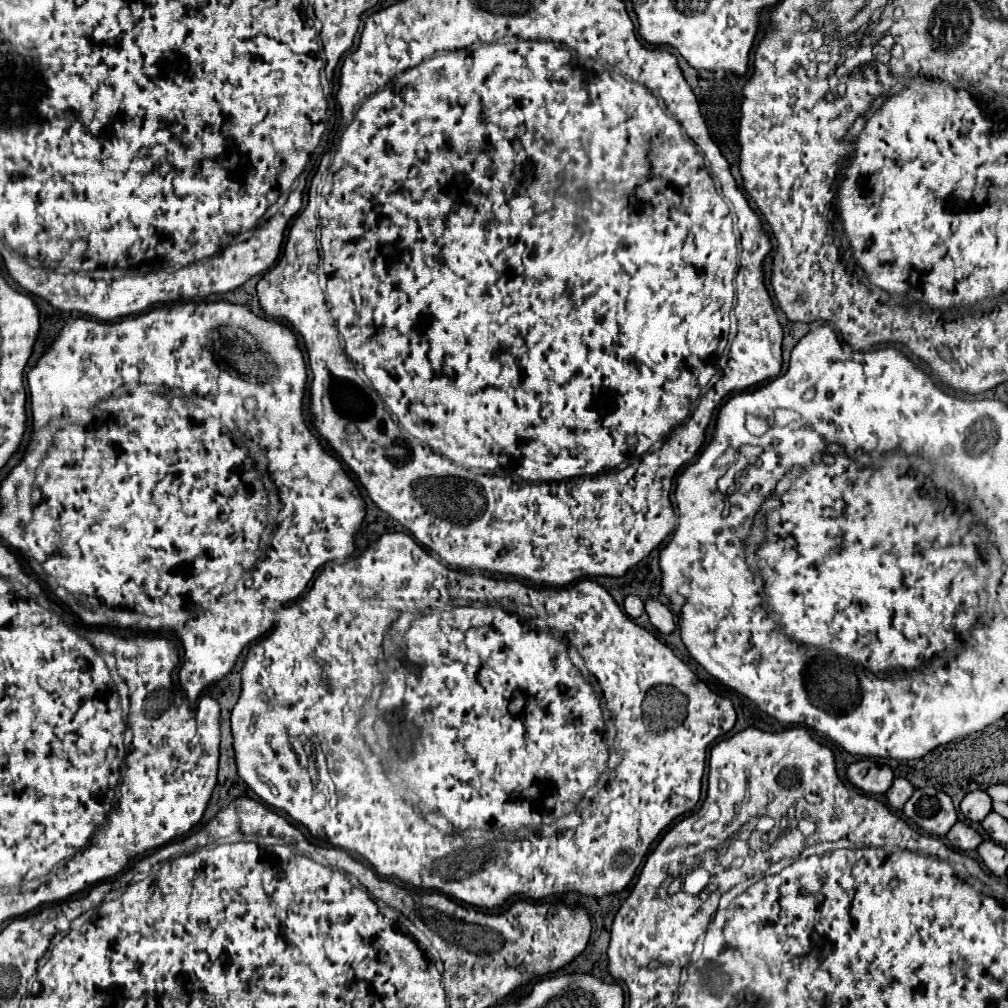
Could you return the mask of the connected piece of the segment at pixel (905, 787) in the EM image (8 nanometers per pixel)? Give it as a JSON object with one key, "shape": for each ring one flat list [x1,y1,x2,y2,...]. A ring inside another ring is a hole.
{"shape":[[895,778,893,786,887,790,887,802,889,802,893,808,901,810,901,808,905,806,905,802,911,798,913,792,915,792,915,788,913,788,913,784,911,784,909,780,905,780,905,778]]}

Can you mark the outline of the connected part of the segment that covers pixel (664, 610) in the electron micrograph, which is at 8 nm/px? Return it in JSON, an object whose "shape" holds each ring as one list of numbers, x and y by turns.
{"shape":[[645,600,645,610,649,614,649,620,651,624,661,630,663,634,671,634,675,630,675,622,673,622,673,614,667,606,663,606,661,602,657,600]]}

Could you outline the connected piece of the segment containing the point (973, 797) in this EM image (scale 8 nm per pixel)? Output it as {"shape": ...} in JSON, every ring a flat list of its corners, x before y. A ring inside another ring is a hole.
{"shape":[[977,790,977,792,971,792,963,798,961,802,961,812,973,820,973,822,981,822,985,820,985,816,993,810,991,802,989,802,989,794,985,794,983,790]]}

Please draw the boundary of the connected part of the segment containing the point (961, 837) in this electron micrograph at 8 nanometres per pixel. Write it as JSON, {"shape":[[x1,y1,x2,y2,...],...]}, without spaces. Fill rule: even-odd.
{"shape":[[957,822,957,824,949,830,947,840,949,840,949,844,951,844,953,848,959,848,959,850,975,850,975,848,983,842,981,834,979,834,975,828,971,828,971,826,963,824,963,822]]}

